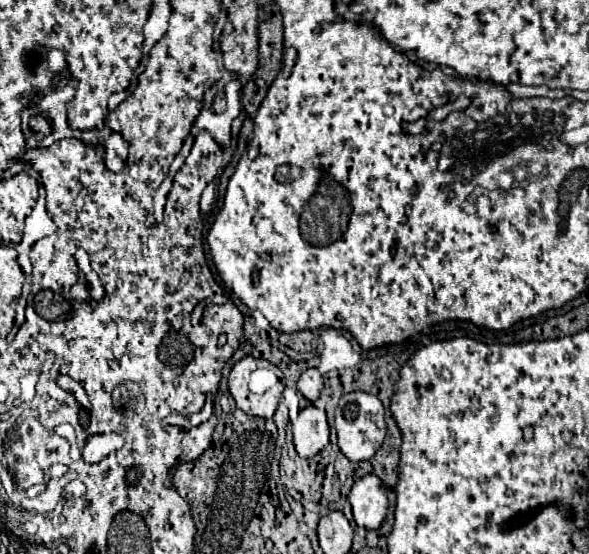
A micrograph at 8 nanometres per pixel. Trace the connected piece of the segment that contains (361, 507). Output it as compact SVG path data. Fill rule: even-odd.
M365 475L355 481L349 493L357 527L377 529L387 515L387 491L377 475Z

